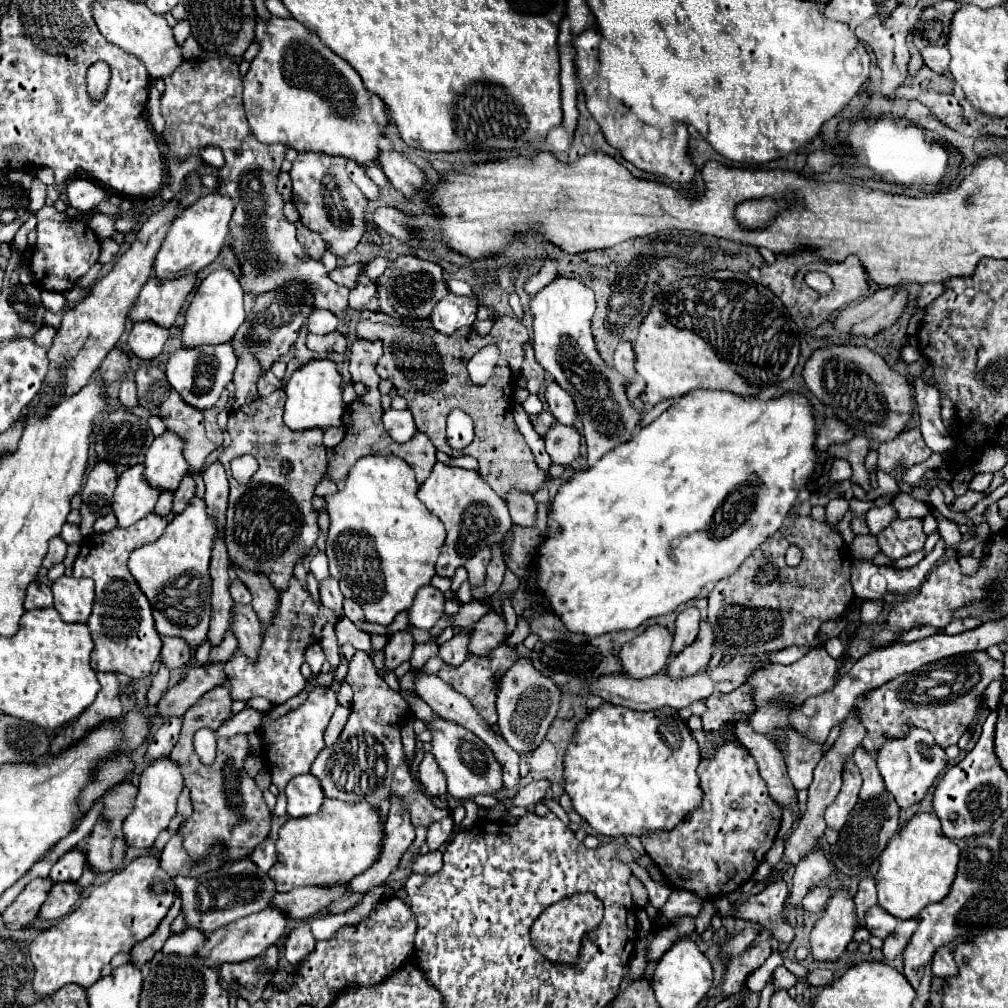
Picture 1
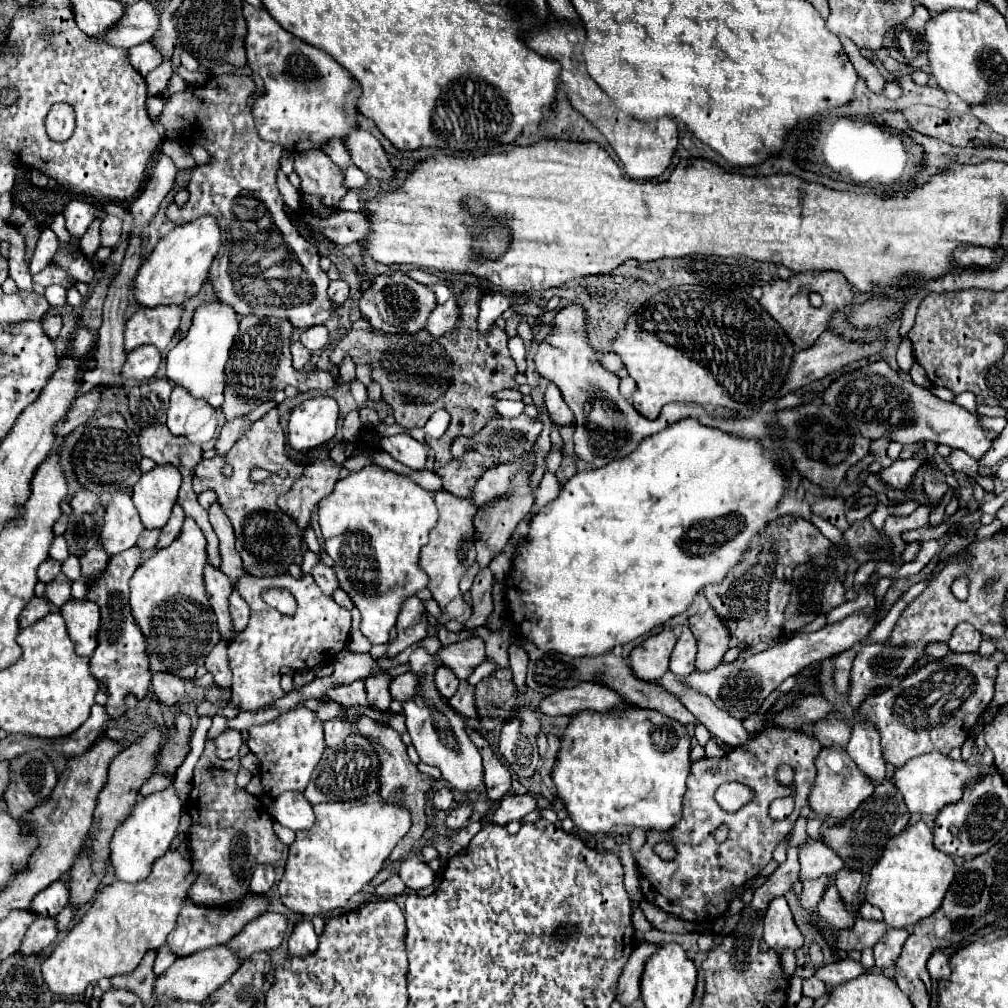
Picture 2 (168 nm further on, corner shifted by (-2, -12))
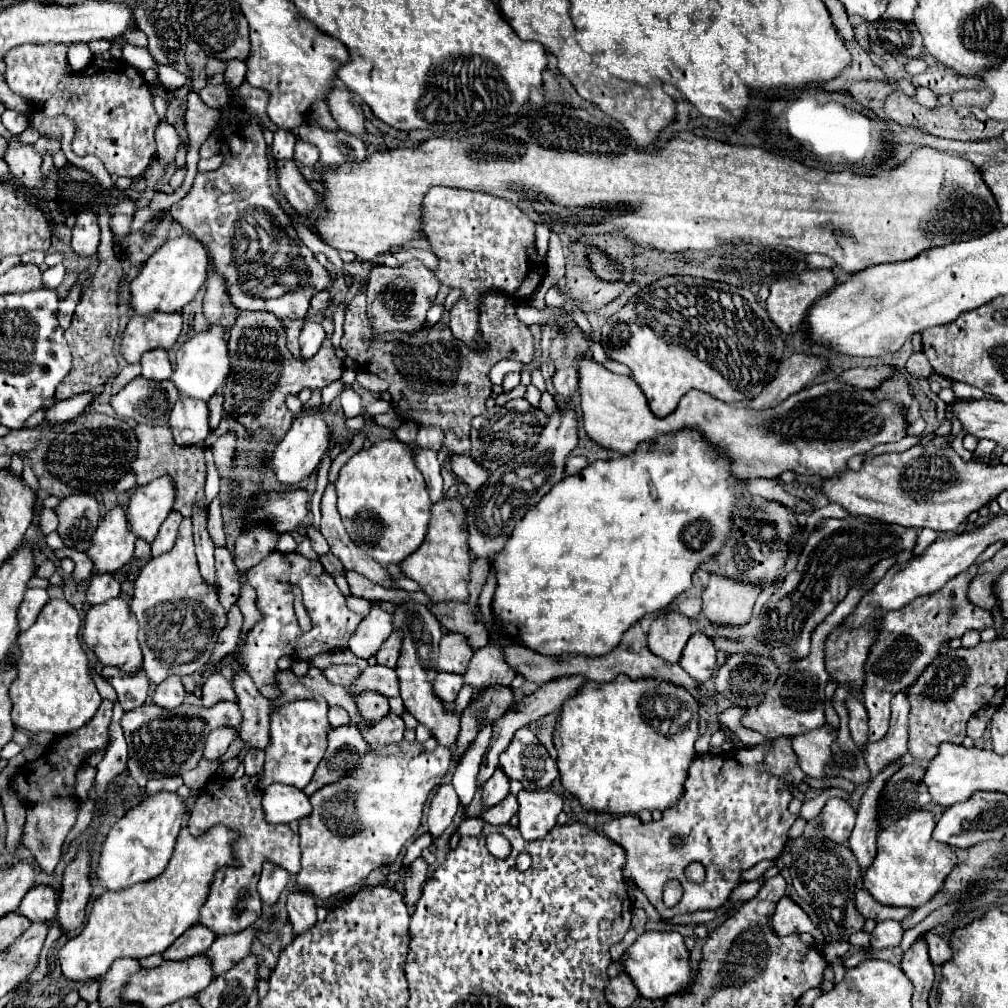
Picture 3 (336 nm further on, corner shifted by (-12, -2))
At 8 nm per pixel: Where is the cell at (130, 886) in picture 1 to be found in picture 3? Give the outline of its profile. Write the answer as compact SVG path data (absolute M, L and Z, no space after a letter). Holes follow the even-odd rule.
M223 824L213 826L207 834L197 838L183 828L175 854L159 878L119 890L119 894L105 892L99 896L81 934L67 940L67 944L59 950L59 962L65 978L77 982L97 980L117 958L139 960L151 954L163 954L187 928L197 924L199 910L209 896L215 872L225 866L239 866L239 858L233 852L235 838L239 838L239 832Z

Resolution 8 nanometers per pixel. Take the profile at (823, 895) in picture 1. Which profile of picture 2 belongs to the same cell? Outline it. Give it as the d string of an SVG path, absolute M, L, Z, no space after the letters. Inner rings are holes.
M831 882L819 902L819 916L833 928L849 928L855 922L855 916L849 916L845 906L841 904L841 896Z

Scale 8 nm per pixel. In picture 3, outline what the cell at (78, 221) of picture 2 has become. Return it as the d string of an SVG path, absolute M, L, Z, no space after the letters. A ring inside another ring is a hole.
M81 212L77 214L77 224L73 226L71 236L71 248L77 256L93 256L99 246L99 226L97 216L93 212Z

